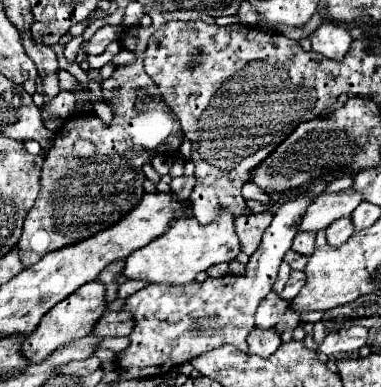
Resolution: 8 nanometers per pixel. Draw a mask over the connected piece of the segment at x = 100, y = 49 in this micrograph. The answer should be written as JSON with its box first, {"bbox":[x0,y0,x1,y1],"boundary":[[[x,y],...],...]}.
{"bbox":[82,25,124,55],"boundary":[[[106,25],[106,27],[98,29],[98,31],[92,35],[92,39],[82,45],[82,51],[84,51],[86,55],[102,55],[112,41],[118,41],[118,39],[120,39],[122,29],[124,29],[122,25]]]}

